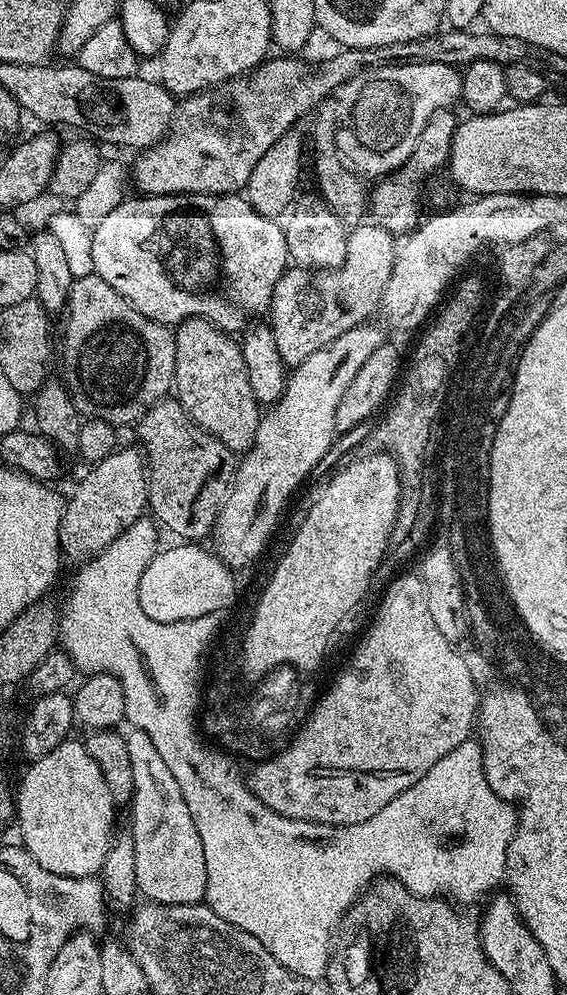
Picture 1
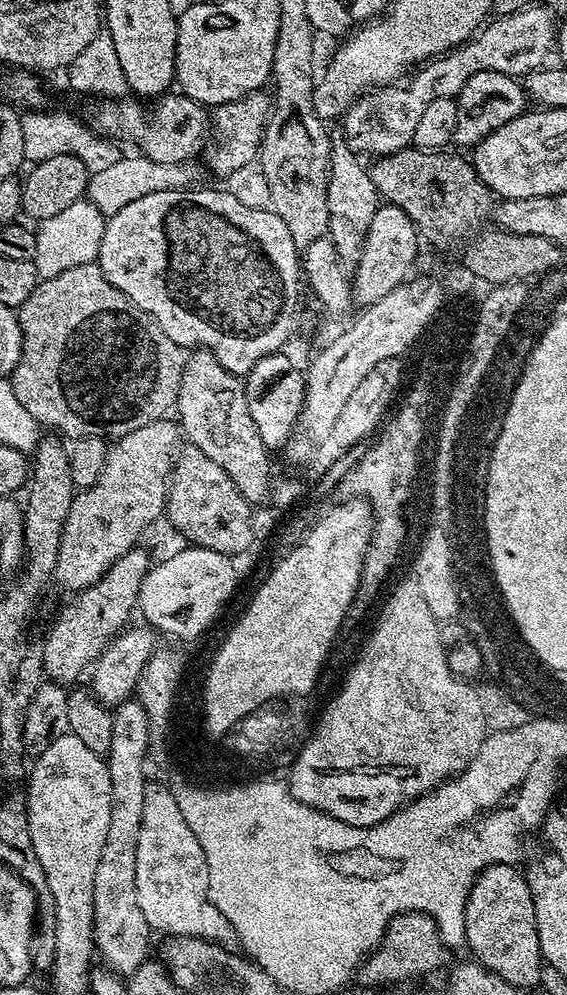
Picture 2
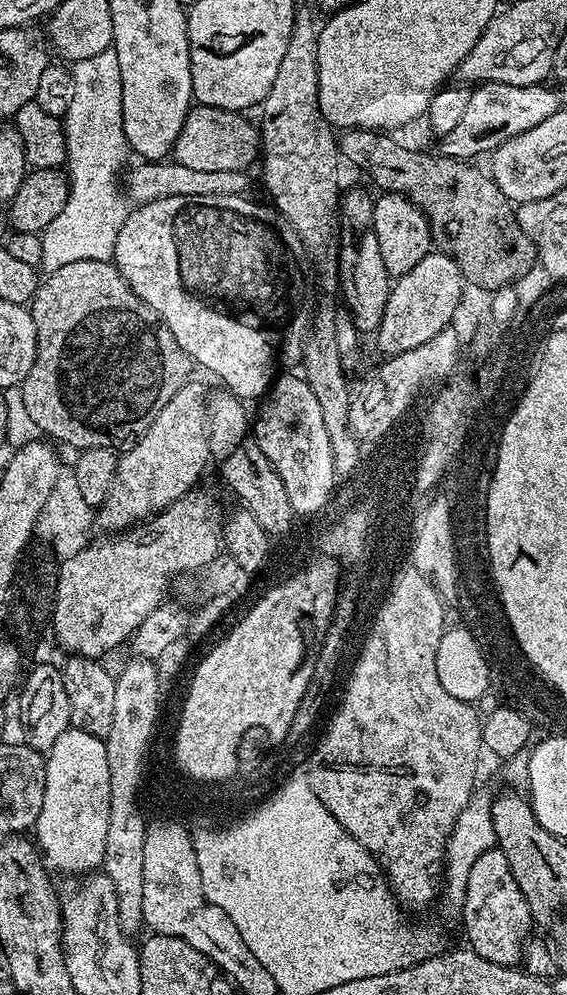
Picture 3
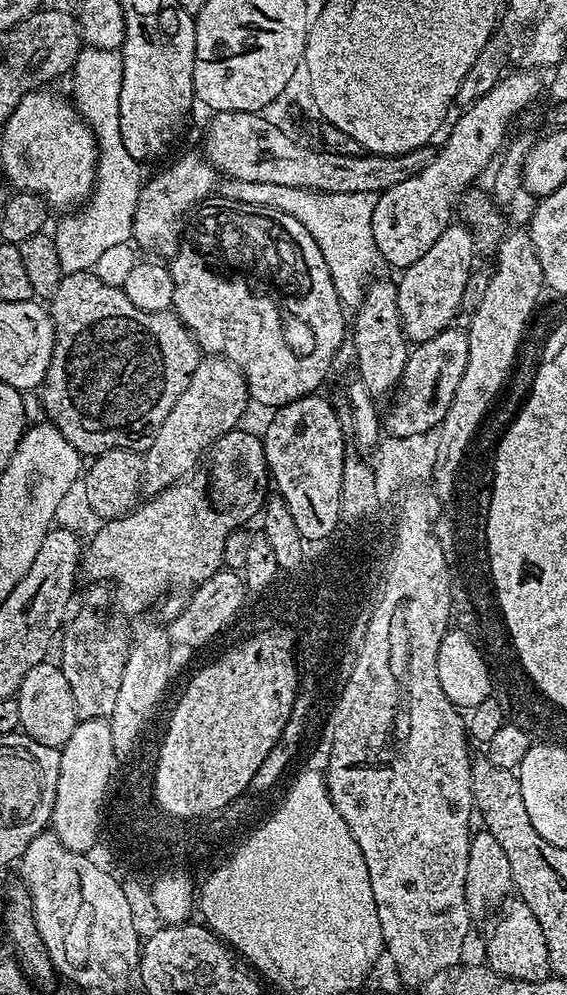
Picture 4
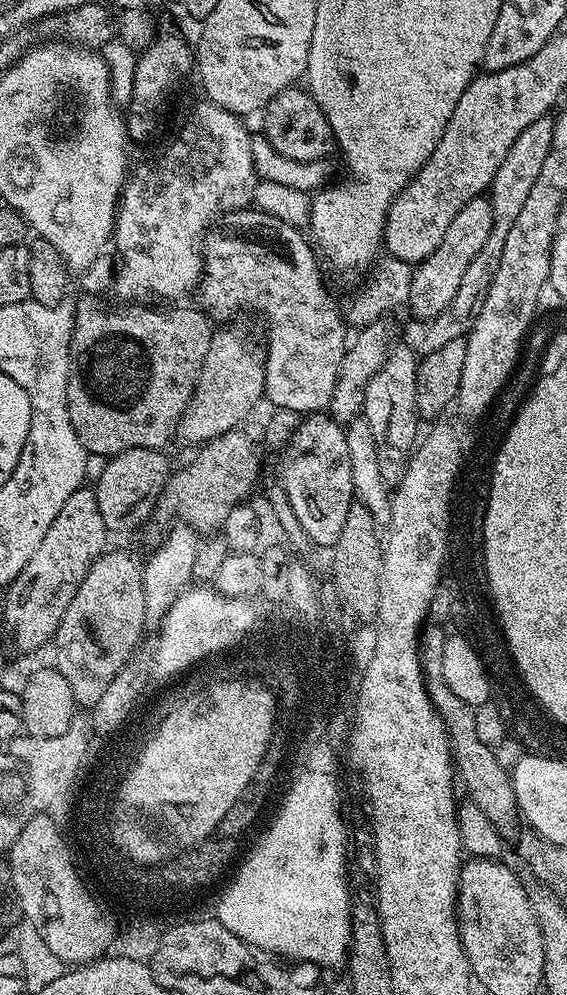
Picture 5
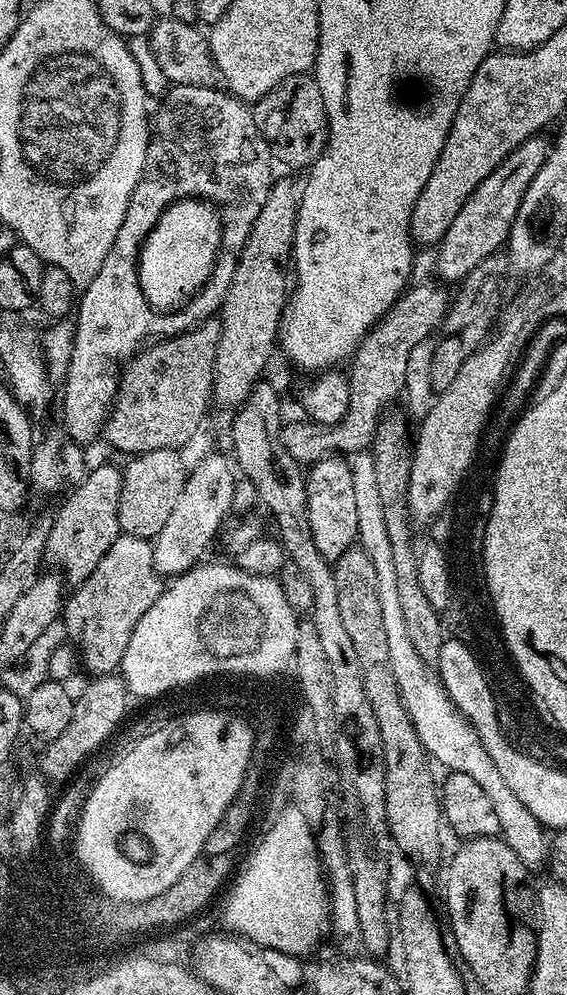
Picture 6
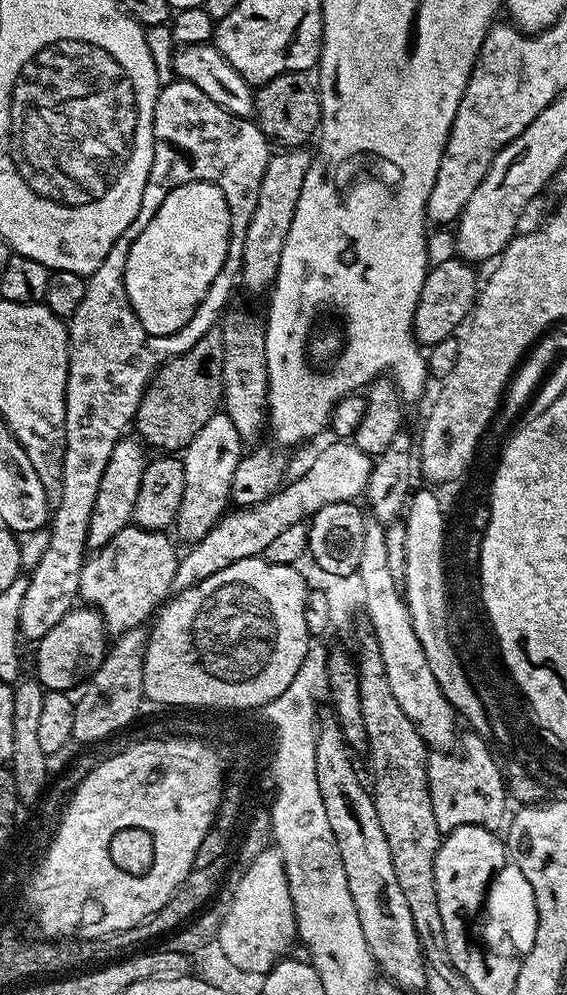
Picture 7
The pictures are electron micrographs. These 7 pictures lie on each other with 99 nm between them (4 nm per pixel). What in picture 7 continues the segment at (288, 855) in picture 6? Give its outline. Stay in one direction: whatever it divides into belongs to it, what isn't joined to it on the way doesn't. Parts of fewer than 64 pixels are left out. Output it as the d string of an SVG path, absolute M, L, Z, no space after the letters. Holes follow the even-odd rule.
M267 850L258 854L253 864L242 873L241 880L233 890L233 898L228 905L233 915L219 921L218 927L222 930L220 940L225 940L228 956L236 960L236 964L250 966L256 972L269 973L279 960L285 959L288 952L298 940L295 920L295 910L291 902L290 890L287 886L286 870L283 859L276 850Z

